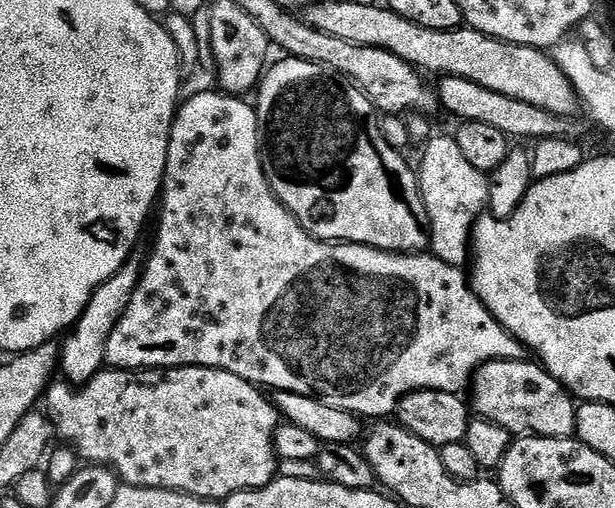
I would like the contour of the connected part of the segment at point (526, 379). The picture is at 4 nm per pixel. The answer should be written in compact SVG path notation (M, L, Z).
M502 358L485 362L476 370L469 387L469 402L474 413L493 424L501 424L501 428L513 436L572 437L575 433L576 399L538 361L523 361Z

